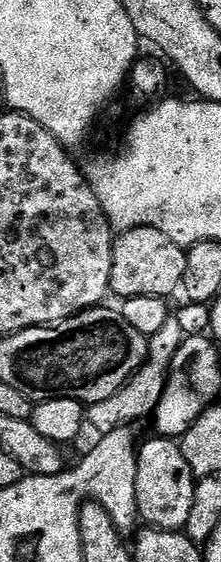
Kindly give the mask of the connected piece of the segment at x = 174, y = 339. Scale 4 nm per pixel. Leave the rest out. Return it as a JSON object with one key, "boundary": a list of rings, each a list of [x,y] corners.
{"boundary":[[[169,315],[166,324],[156,334],[148,338],[148,357],[140,364],[140,369],[110,399],[102,399],[102,403],[87,406],[86,421],[100,432],[108,435],[111,429],[119,425],[128,425],[131,421],[140,421],[143,417],[151,418],[162,399],[162,391],[168,382],[168,372],[174,363],[174,355],[178,355],[178,347],[182,347],[185,335],[182,323],[178,323],[175,315]]]}

